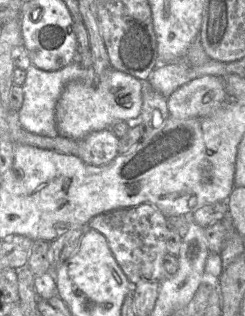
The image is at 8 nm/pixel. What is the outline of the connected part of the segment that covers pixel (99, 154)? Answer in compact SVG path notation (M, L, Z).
M109 128L93 131L76 141L77 156L89 165L105 165L119 154L119 138Z

